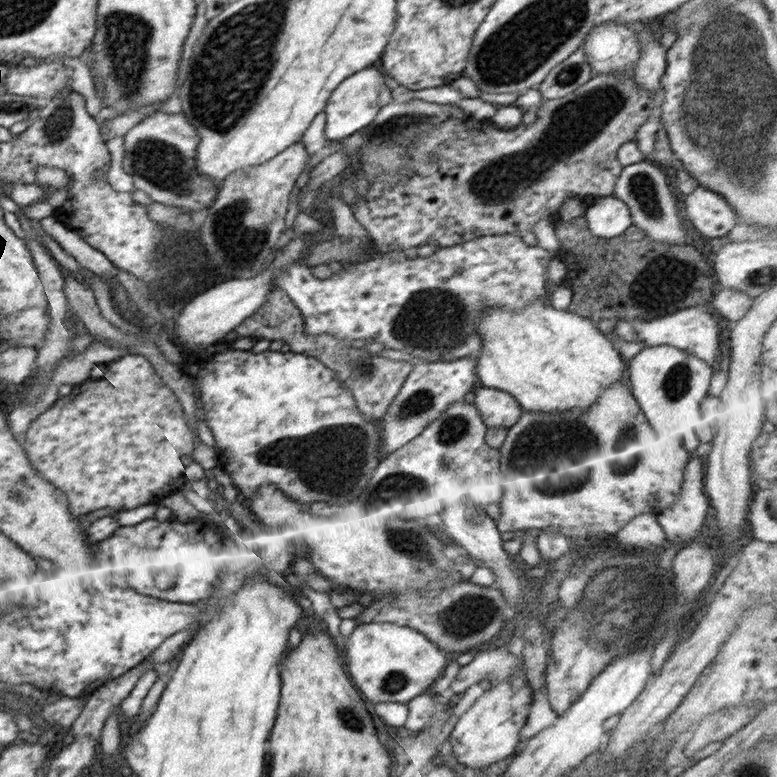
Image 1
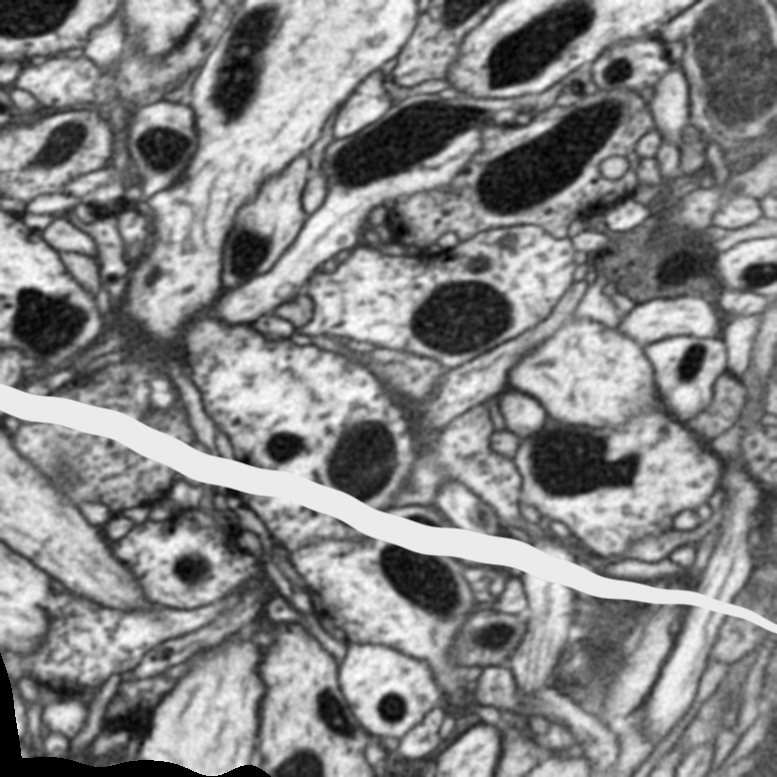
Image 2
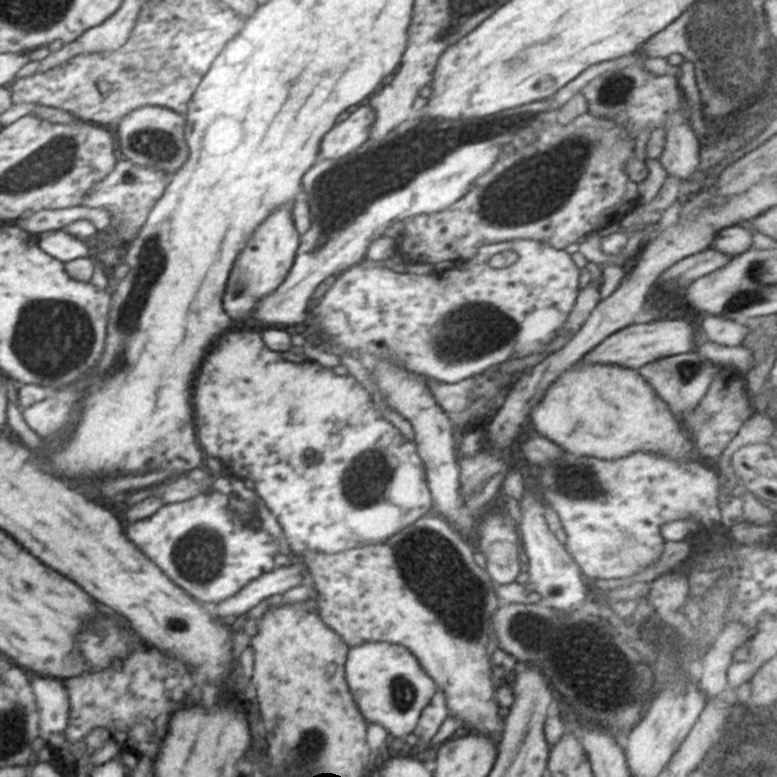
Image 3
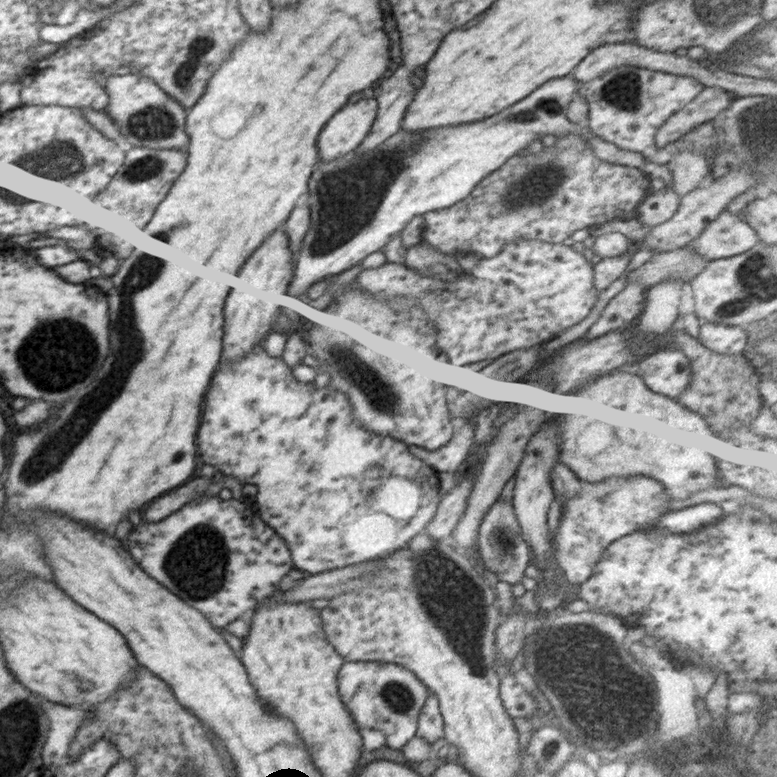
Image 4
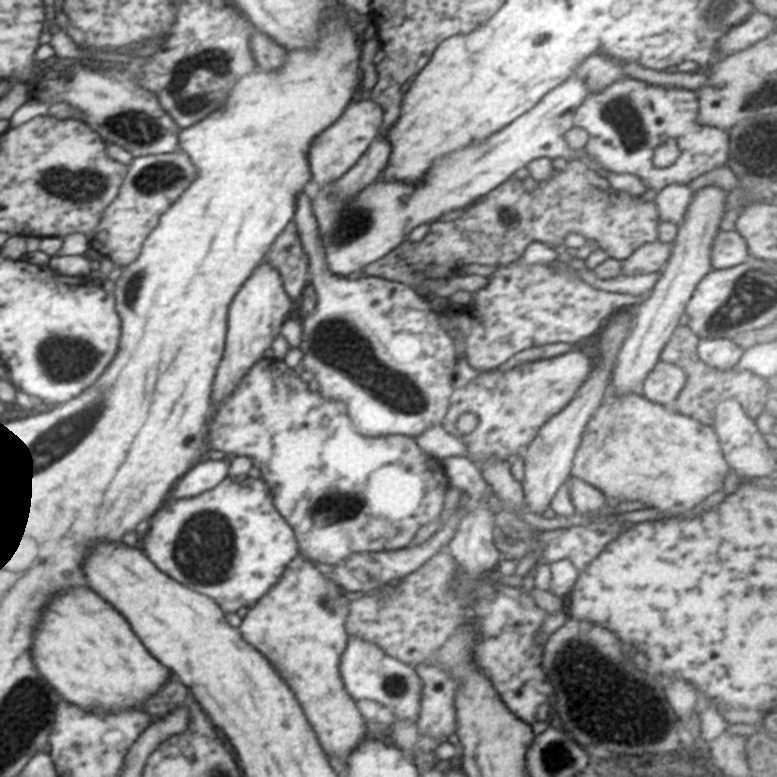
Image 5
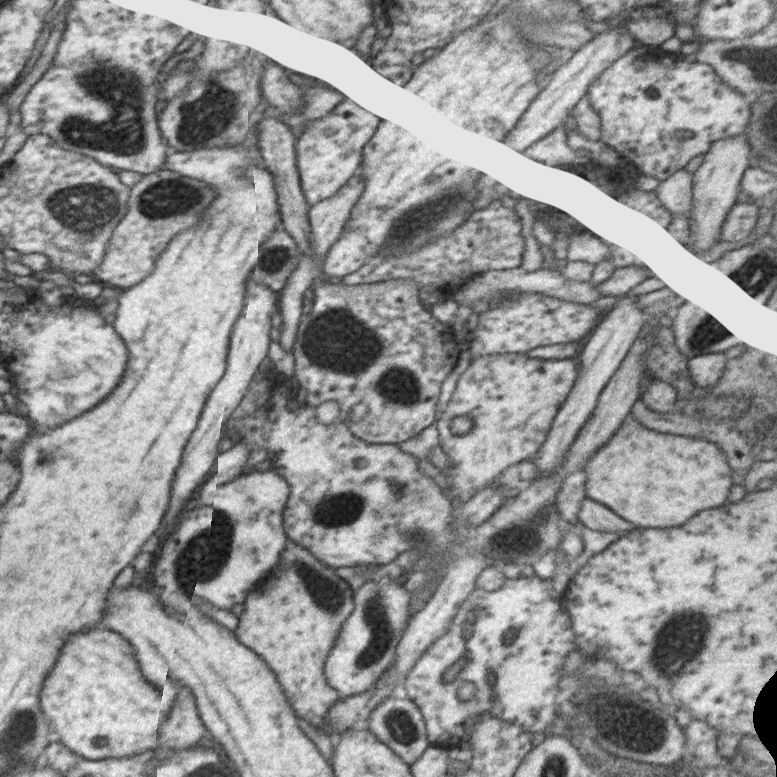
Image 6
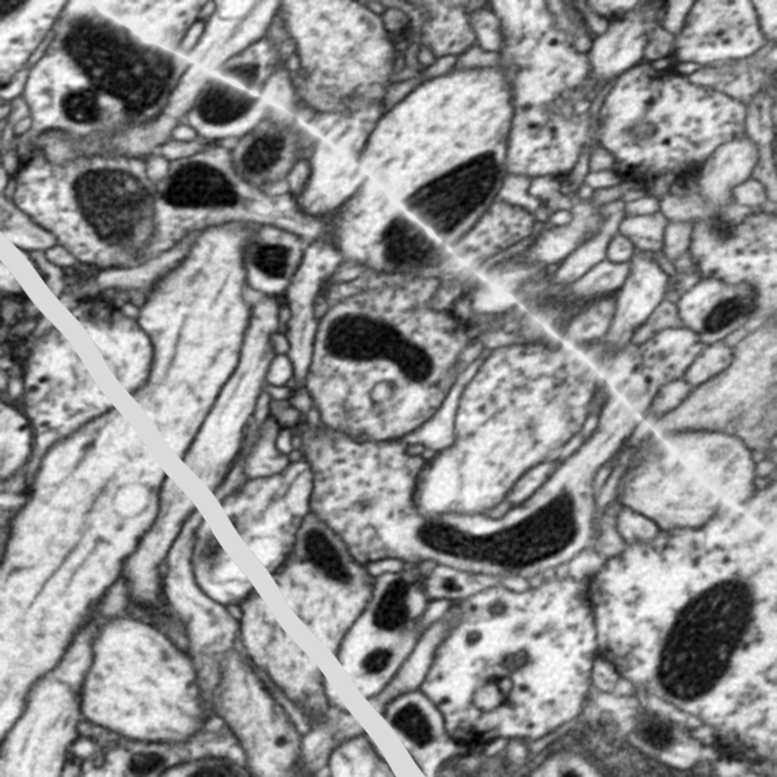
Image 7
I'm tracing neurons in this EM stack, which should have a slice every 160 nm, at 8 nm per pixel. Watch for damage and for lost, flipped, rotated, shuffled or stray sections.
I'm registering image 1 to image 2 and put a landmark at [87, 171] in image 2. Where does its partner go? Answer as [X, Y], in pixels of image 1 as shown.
[76, 170]

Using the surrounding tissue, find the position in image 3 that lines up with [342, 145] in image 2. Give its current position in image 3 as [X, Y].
[338, 158]

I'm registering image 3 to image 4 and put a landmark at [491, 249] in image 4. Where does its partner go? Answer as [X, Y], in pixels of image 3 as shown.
[487, 259]

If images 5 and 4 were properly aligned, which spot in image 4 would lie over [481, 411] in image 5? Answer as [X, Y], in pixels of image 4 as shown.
[478, 419]

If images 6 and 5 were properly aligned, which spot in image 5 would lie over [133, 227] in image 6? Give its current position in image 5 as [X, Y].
[138, 210]

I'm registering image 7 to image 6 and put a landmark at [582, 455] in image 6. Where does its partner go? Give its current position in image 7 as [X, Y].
[600, 448]

